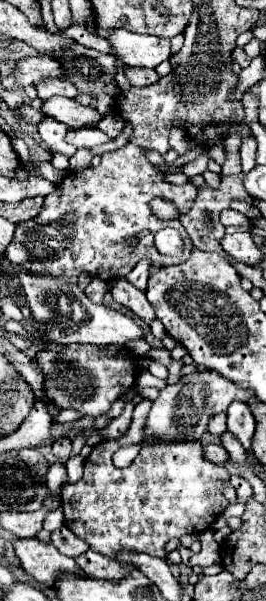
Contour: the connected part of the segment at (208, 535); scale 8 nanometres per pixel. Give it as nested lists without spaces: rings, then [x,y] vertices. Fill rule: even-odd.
[[[213,529],[205,531],[201,537],[201,551],[199,553],[191,553],[191,551],[183,546],[178,547],[181,553],[182,562],[189,567],[209,567],[213,563],[217,563],[219,557],[219,543],[213,539]]]

